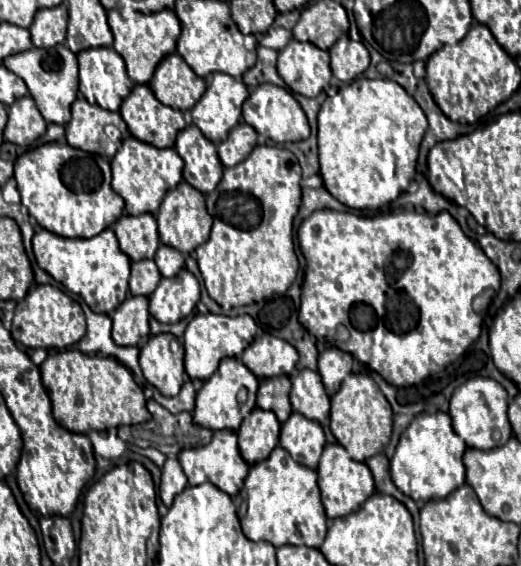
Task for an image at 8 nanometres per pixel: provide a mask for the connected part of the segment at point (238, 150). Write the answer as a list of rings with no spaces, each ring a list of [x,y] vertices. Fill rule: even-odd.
[[[238,123],[226,141],[222,141],[218,145],[218,157],[222,161],[224,167],[234,167],[236,163],[244,161],[248,157],[248,153],[256,147],[256,131],[246,125],[246,123]]]

